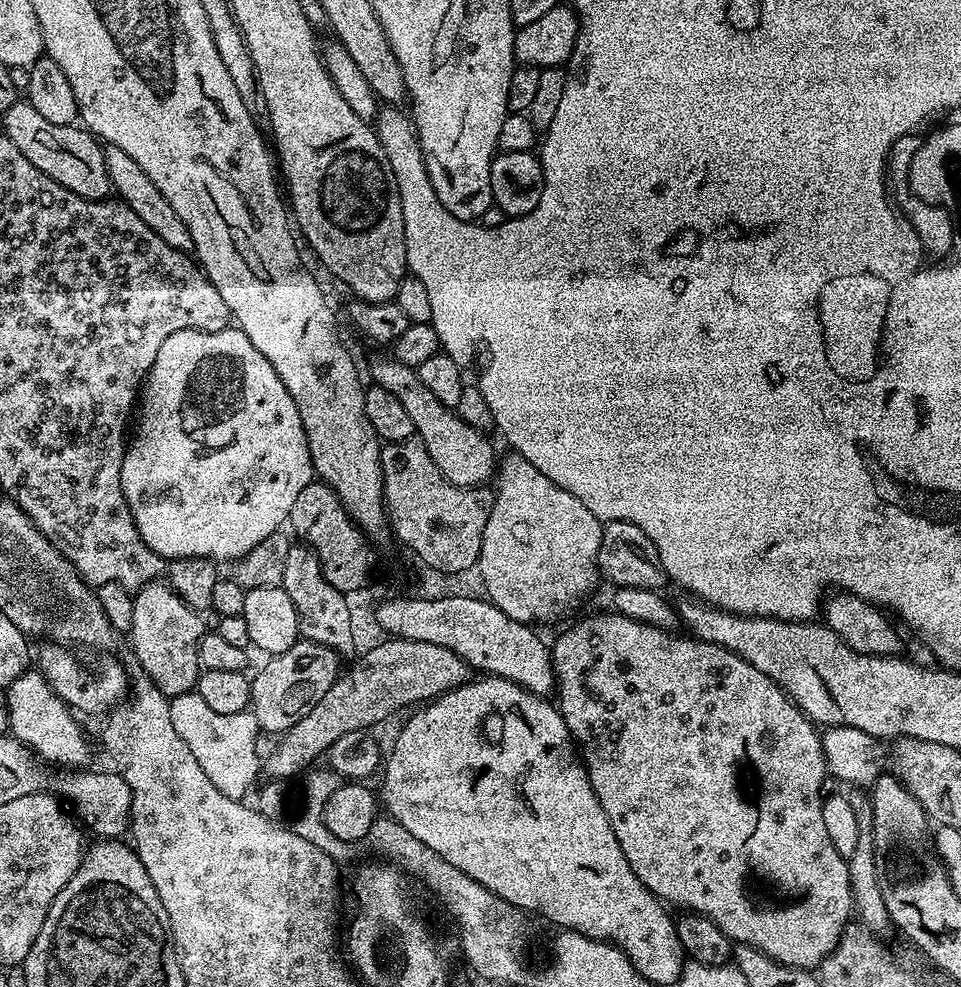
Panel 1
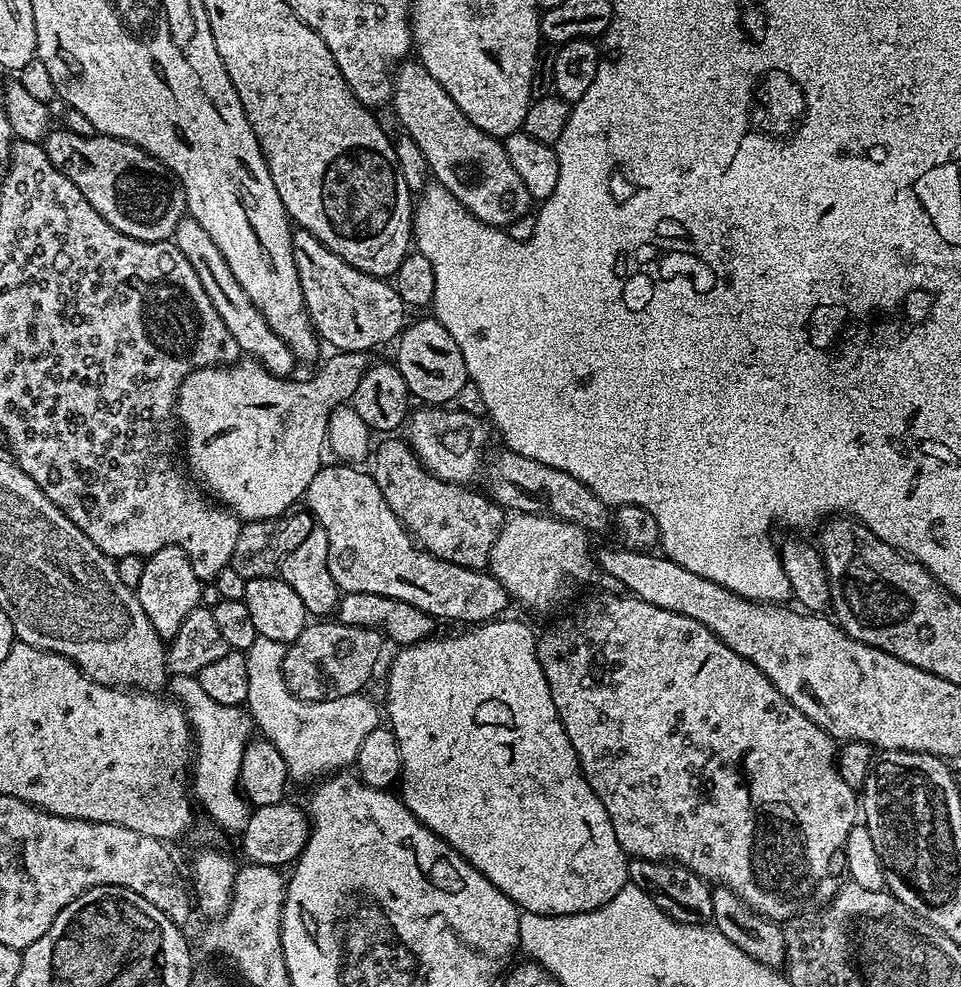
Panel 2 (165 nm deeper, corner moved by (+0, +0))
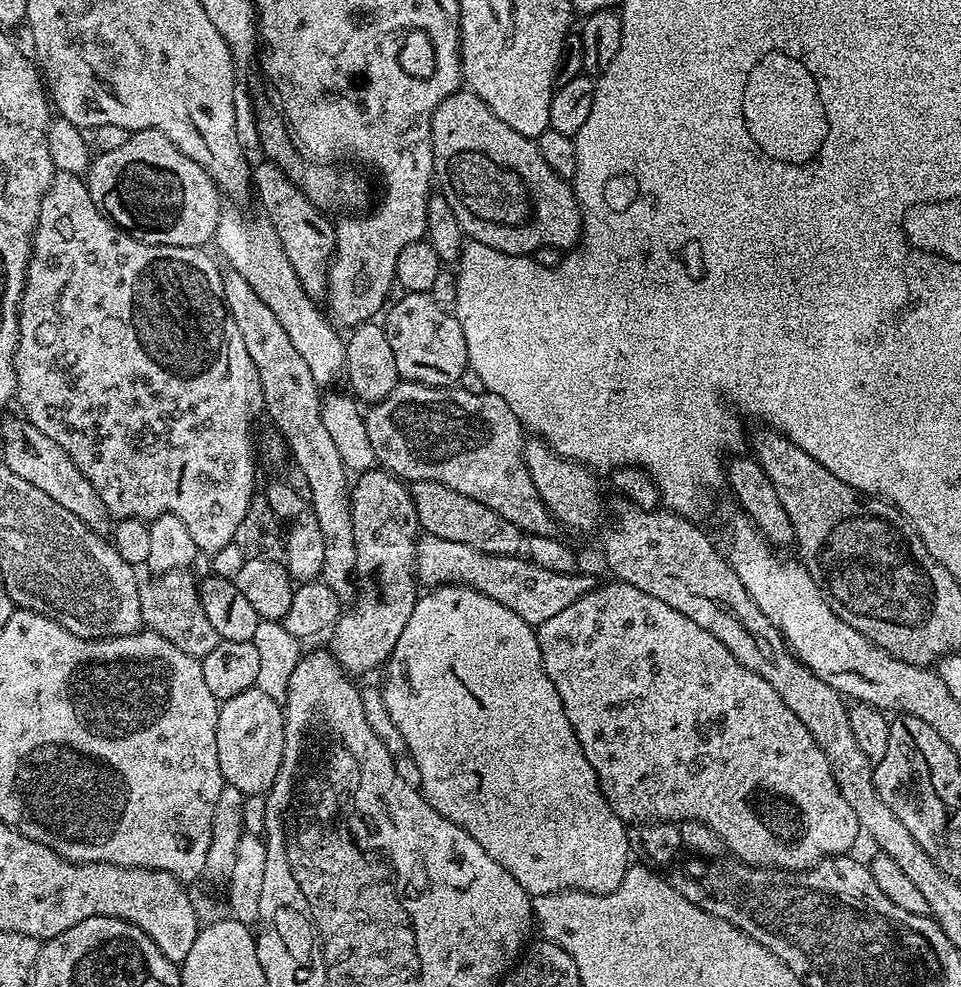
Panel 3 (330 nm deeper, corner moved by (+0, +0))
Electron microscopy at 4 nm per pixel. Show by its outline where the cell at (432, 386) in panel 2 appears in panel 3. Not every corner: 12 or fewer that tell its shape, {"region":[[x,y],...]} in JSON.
{"region":[[427,292],[382,316],[399,379],[457,387],[469,369],[458,318]]}

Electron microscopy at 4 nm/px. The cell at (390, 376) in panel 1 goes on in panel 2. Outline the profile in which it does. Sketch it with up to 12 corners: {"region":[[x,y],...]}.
{"region":[[501,450],[482,472],[487,495],[588,534],[609,505],[576,476]]}

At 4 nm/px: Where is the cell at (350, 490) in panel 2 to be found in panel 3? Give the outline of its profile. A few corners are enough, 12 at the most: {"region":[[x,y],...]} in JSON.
{"region":[[427,534],[424,586],[461,584],[533,626],[598,584]]}

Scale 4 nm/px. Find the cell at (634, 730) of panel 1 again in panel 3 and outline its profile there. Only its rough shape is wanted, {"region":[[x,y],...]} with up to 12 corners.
{"region":[[619,582],[536,628],[610,810],[803,870],[861,835],[710,630]]}

